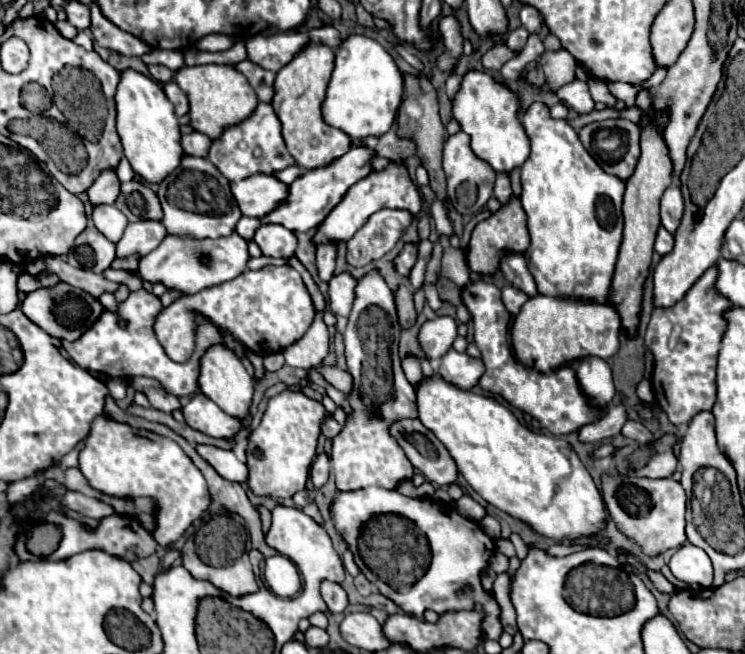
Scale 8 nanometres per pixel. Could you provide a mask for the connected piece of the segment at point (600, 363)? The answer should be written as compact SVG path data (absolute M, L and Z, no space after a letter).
M584 357L576 375L582 385L582 391L590 397L590 401L598 407L608 407L616 393L610 365L600 357Z

